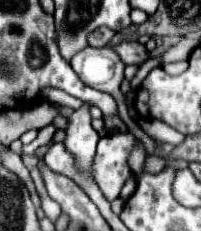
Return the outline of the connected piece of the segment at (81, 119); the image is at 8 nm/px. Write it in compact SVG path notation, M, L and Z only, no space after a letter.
M86 103L84 107L80 107L78 111L74 111L68 117L68 127L64 129L66 131L64 145L74 155L76 169L82 173L88 173L92 177L94 175L92 161L96 155L96 145L98 145L100 135L96 133L96 129L90 123L92 119L90 119L88 109L90 109L90 105Z

